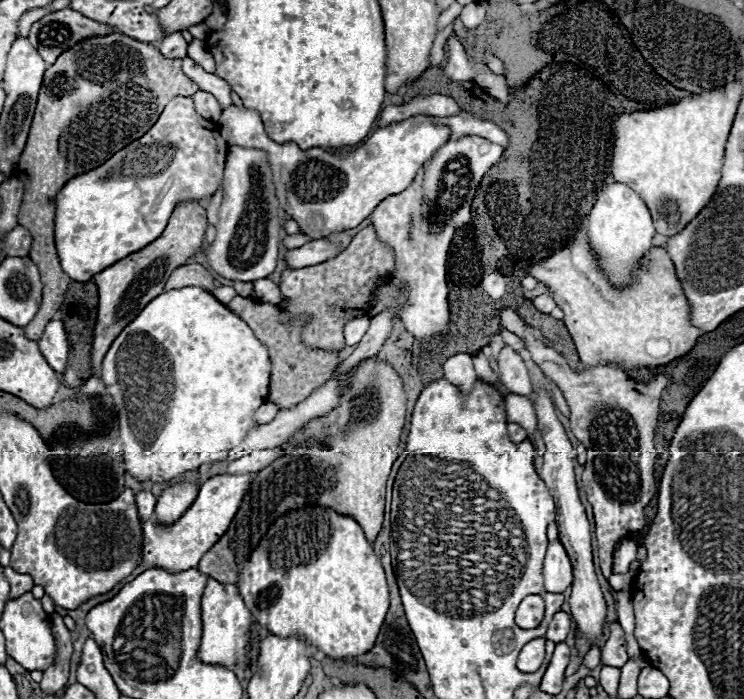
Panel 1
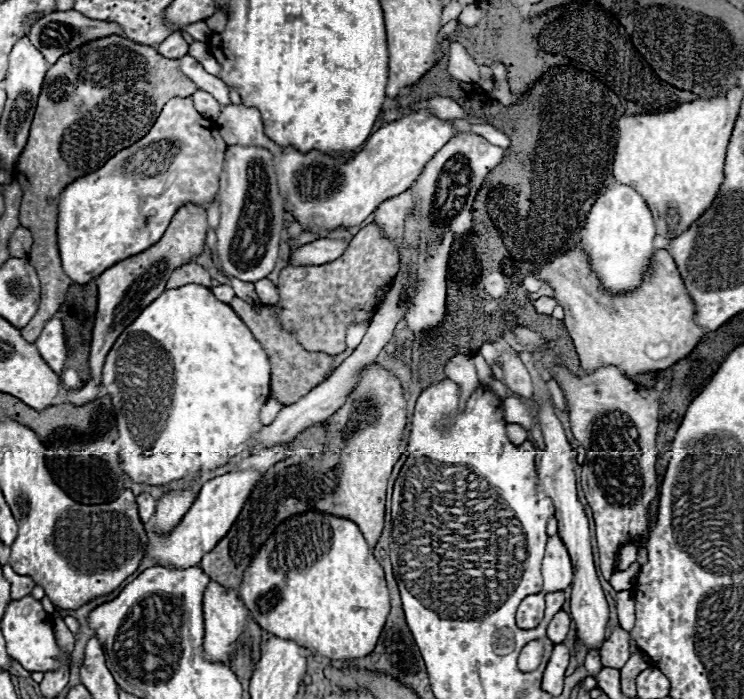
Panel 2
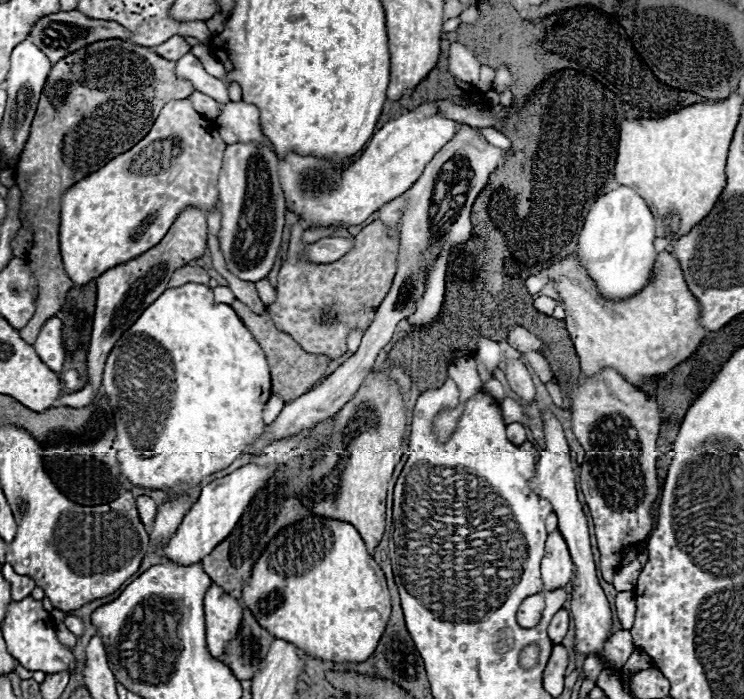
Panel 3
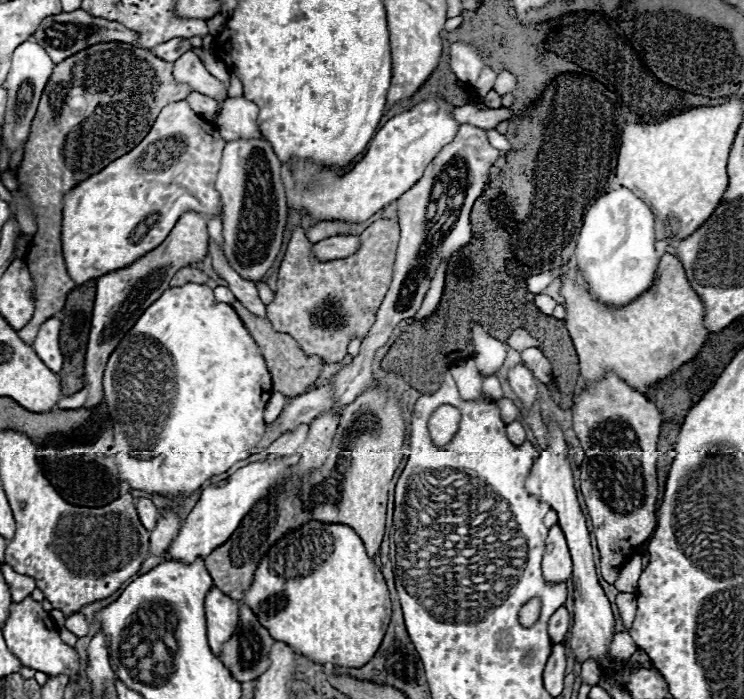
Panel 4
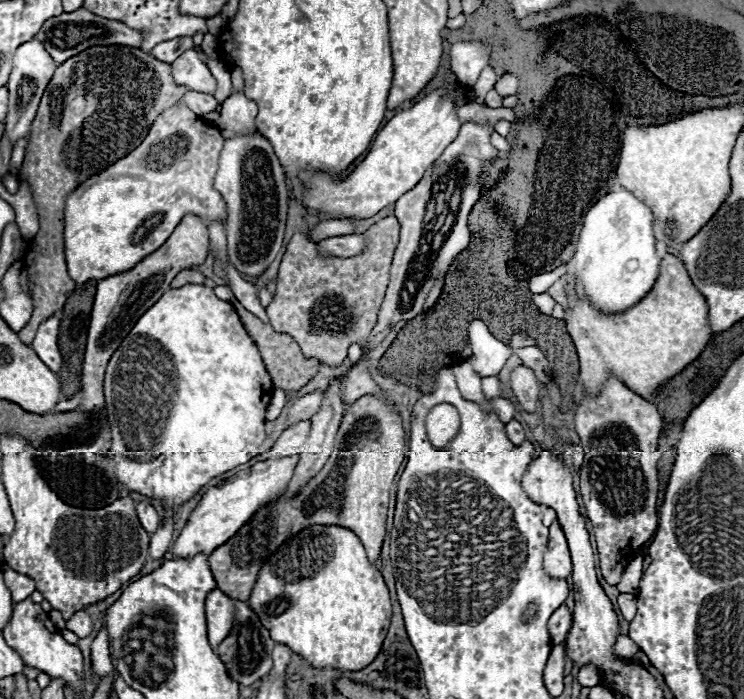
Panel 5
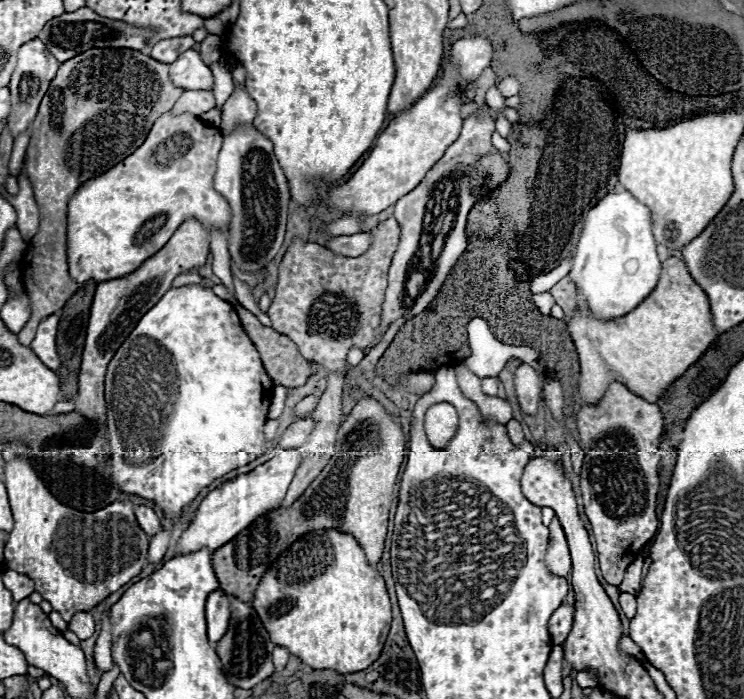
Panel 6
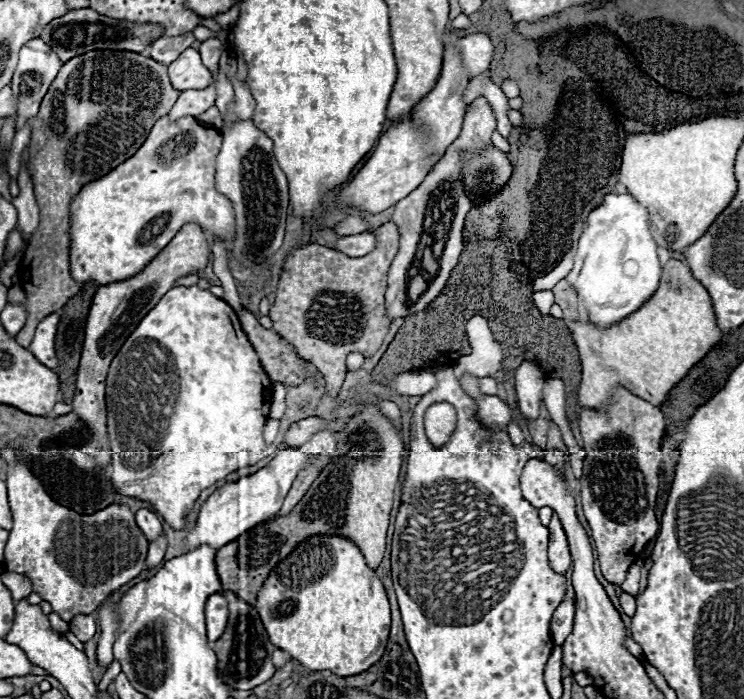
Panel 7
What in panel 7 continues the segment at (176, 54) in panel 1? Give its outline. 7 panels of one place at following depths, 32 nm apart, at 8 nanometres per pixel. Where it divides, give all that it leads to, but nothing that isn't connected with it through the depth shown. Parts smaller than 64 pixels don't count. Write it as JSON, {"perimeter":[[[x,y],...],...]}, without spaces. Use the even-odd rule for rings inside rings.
{"perimeter":[[[182,34],[182,36],[176,36],[176,38],[158,38],[150,46],[150,58],[154,58],[156,62],[162,62],[162,64],[170,64],[186,48],[190,48],[192,42],[194,42],[192,34]]]}

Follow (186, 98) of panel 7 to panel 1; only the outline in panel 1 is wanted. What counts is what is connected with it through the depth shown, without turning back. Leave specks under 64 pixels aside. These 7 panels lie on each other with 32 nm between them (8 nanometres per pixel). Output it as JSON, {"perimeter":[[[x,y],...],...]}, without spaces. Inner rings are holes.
{"perimeter":[[[196,92],[196,94],[192,96],[192,100],[194,100],[194,104],[196,104],[196,112],[198,112],[202,118],[212,120],[212,122],[216,122],[216,120],[220,118],[222,108],[220,108],[220,104],[216,102],[216,98],[214,98],[212,94],[208,94],[208,92]]]}

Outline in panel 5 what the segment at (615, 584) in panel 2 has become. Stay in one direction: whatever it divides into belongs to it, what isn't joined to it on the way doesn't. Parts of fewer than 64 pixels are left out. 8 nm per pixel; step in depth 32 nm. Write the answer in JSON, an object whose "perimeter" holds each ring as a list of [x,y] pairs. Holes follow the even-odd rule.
{"perimeter":[[[638,554],[622,572],[620,582],[616,584],[616,588],[620,592],[628,592],[628,594],[636,594],[638,592],[638,582],[642,576],[642,556]]]}

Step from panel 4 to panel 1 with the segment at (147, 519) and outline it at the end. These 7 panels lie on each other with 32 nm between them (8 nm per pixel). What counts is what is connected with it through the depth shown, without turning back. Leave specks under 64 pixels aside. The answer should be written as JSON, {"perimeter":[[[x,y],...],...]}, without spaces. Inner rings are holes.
{"perimeter":[[[138,490],[136,492],[136,506],[138,506],[138,514],[140,518],[150,518],[156,506],[156,498],[152,496],[150,490]]]}

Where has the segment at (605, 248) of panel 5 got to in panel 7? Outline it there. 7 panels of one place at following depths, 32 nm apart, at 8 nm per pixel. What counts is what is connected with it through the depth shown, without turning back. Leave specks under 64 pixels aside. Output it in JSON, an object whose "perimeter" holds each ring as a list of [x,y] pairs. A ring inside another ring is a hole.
{"perimeter":[[[606,194],[602,204],[588,214],[584,232],[578,240],[574,268],[566,276],[566,280],[574,286],[582,306],[586,308],[588,318],[600,326],[610,326],[620,322],[620,318],[626,318],[628,314],[636,312],[656,292],[660,274],[662,266],[658,262],[656,242],[650,234],[648,210],[640,202],[636,202],[630,194]]]}

